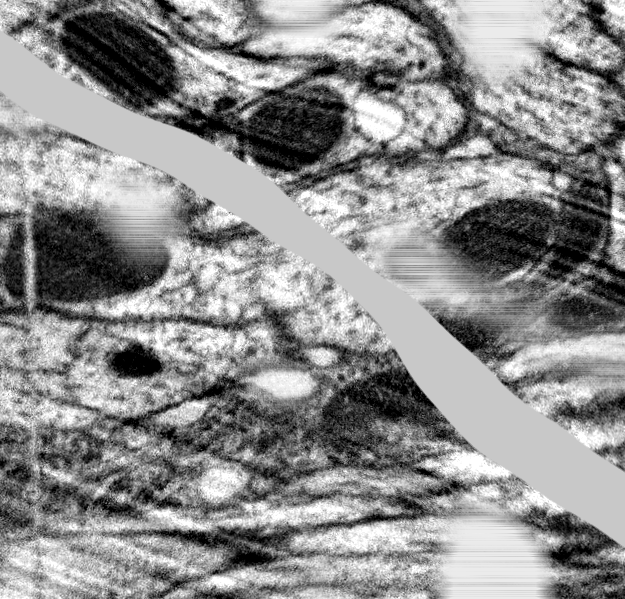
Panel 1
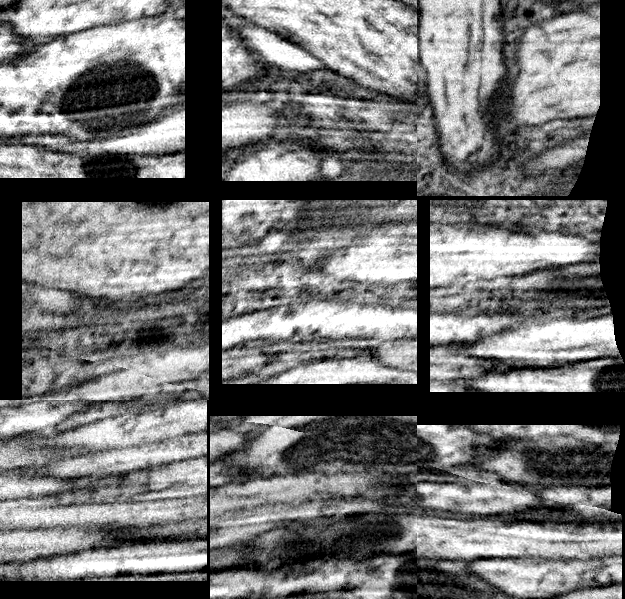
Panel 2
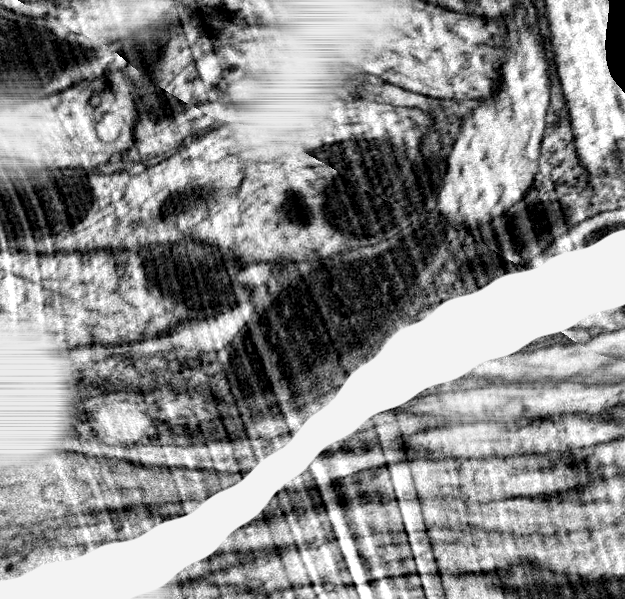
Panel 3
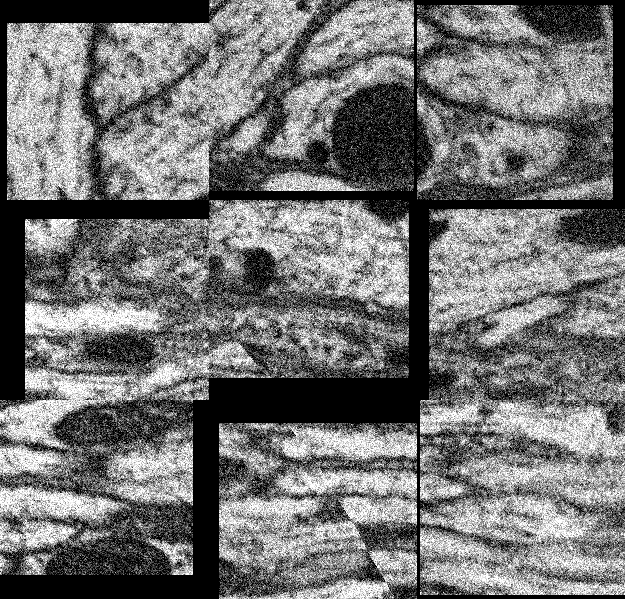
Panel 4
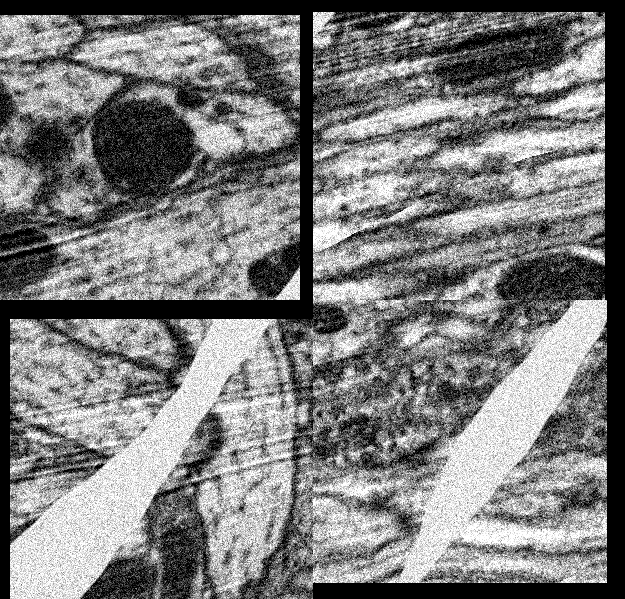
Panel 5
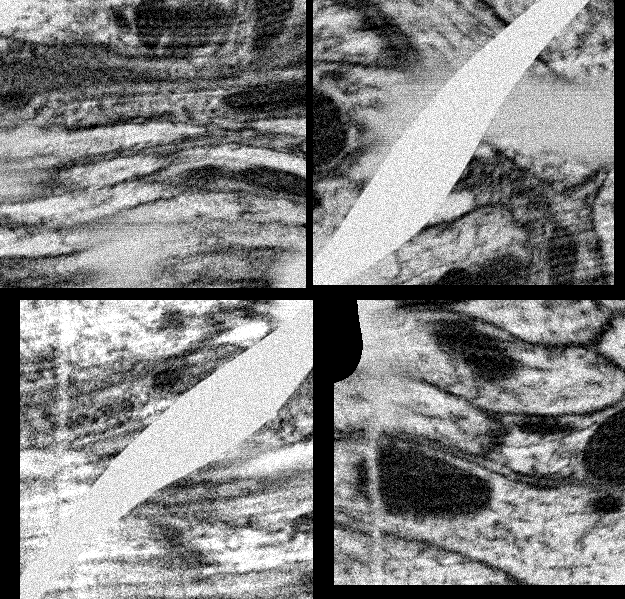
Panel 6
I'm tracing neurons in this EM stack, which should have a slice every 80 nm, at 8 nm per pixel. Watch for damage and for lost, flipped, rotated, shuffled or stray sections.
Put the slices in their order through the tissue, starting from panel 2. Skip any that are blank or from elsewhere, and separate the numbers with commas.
2, 4, 6, 5, 1, 3

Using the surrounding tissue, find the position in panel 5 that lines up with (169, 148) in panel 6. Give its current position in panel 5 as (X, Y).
(383, 138)

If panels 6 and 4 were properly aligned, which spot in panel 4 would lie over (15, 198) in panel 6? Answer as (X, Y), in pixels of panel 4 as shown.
(406, 498)

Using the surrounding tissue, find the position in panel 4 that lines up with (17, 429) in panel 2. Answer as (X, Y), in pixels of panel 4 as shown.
(568, 438)

